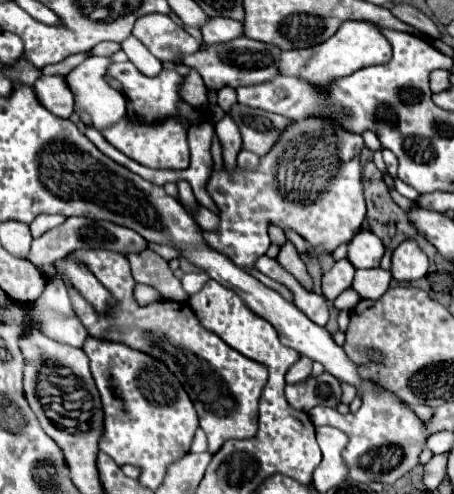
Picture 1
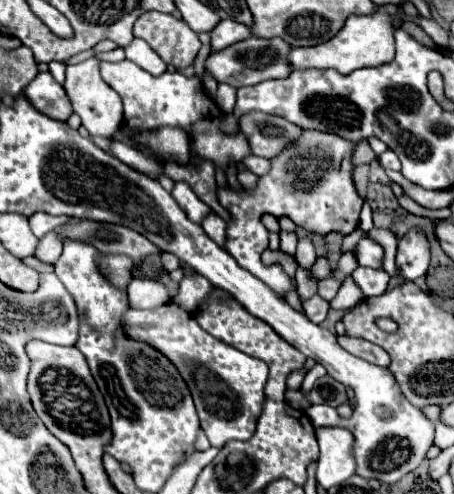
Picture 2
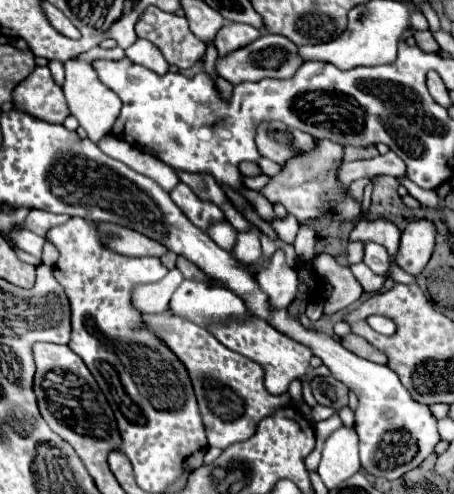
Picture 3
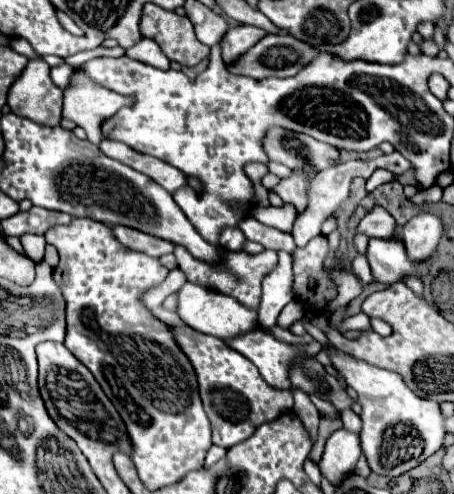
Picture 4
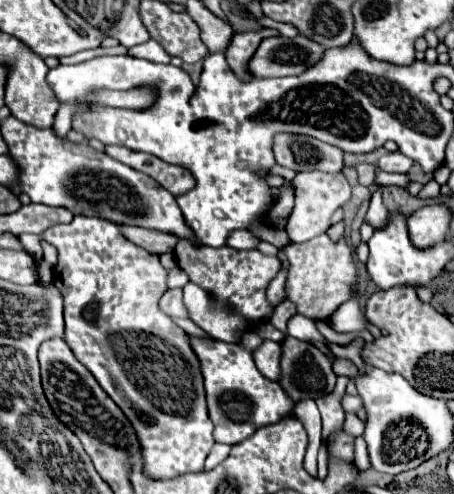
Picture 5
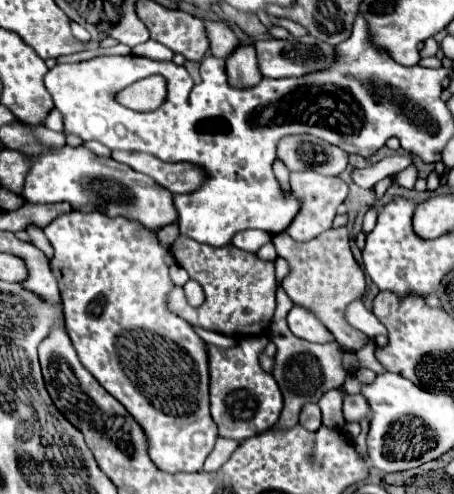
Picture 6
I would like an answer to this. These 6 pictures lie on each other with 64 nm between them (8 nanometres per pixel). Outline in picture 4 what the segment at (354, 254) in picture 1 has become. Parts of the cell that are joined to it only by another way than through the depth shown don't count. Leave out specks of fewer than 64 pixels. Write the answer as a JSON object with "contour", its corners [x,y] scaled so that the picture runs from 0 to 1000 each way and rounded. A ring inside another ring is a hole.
{"contour":[[[881,478],[815,482],[806,518],[811,518],[824,567],[846,579],[885,571],[899,559],[921,559],[921,563],[938,559],[947,547],[947,530],[956,522],[947,518],[947,526],[934,526],[934,530],[903,526]]]}

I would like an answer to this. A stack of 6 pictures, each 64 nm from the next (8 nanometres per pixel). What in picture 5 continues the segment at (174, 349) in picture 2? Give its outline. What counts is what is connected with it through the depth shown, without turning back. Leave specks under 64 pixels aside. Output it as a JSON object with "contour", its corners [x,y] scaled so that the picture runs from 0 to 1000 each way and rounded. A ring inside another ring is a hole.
{"contour":[[[542,672],[520,696],[423,680],[423,704],[445,737],[458,838],[471,854],[476,895],[524,899],[555,883],[568,866],[617,854],[643,830],[643,810],[626,798],[617,777],[577,761],[559,737],[555,717],[573,696],[577,684],[564,672]]]}

